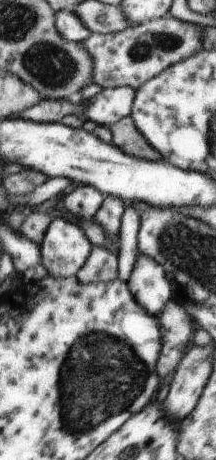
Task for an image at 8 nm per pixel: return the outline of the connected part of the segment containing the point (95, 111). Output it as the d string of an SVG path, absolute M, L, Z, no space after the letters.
M129 87L104 88L85 104L84 115L90 126L111 127L119 120L129 117L136 91Z

